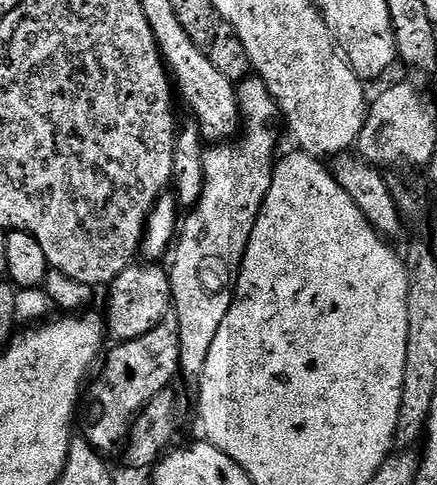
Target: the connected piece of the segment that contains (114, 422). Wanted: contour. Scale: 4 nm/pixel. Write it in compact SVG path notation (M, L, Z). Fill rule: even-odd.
M174 313L162 317L154 329L148 333L143 333L133 340L117 342L112 352L109 350L103 356L102 366L98 374L87 384L86 387L86 407L88 412L83 412L82 427L84 423L83 438L88 440L95 451L100 452L105 457L111 457L116 450L123 448L128 442L128 431L132 428L132 420L139 415L143 409L158 393L169 390L173 386L172 378L177 378L180 372L180 342L178 341L178 317Z

